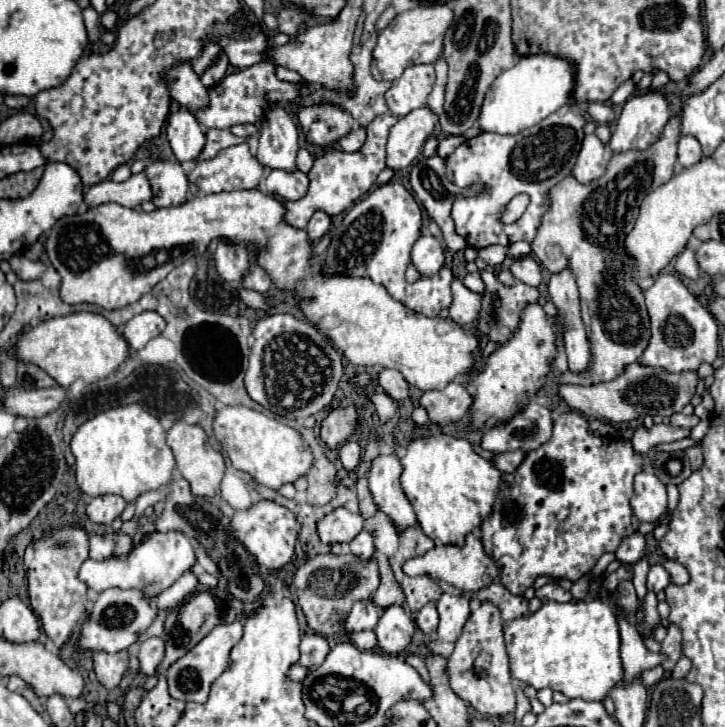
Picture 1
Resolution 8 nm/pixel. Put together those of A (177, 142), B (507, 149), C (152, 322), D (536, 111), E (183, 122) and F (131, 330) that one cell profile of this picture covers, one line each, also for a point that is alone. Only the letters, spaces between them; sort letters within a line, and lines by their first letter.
A E
B
C F
D

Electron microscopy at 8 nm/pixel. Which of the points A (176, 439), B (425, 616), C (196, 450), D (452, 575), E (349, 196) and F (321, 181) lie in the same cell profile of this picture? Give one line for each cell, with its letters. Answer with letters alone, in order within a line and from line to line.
A C
B
D
E F

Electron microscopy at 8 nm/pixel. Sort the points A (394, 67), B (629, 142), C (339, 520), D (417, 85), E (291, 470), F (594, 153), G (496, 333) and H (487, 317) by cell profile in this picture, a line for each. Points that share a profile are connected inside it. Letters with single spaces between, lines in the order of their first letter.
A
B
C
D
E
F
G H

